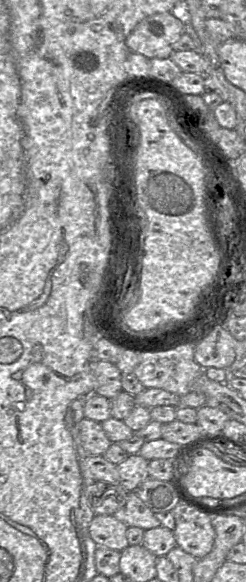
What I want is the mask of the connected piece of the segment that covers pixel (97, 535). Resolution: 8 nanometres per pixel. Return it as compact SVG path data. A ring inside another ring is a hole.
M95 515L89 525L88 533L98 547L106 547L121 552L129 546L123 522L113 515Z

